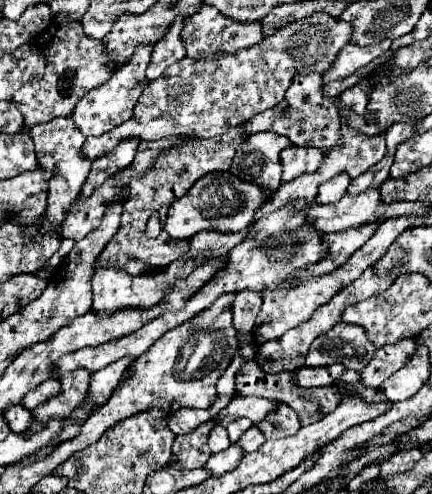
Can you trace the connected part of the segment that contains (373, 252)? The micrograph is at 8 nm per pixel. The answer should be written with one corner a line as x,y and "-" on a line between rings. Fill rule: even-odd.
386,219
384,223
378,225
378,229
374,231
374,235
358,249
352,253
350,259
346,259
344,265
340,265
336,271
330,271
326,275
320,275
320,277
314,277
306,283
300,283
298,287
290,287
290,289
284,289
284,291
262,291
262,309
258,313
258,319
256,319
256,327
254,327
254,337
258,341
268,341
268,339
278,339
280,335
284,335
290,327
296,327
304,321
310,319
310,315
316,311
316,307
328,303
340,289
348,287
356,277
362,275
362,271
370,265
376,263
376,259
380,259
388,247
396,241
396,237
414,225
414,219
-
270,327
270,329
268,329

